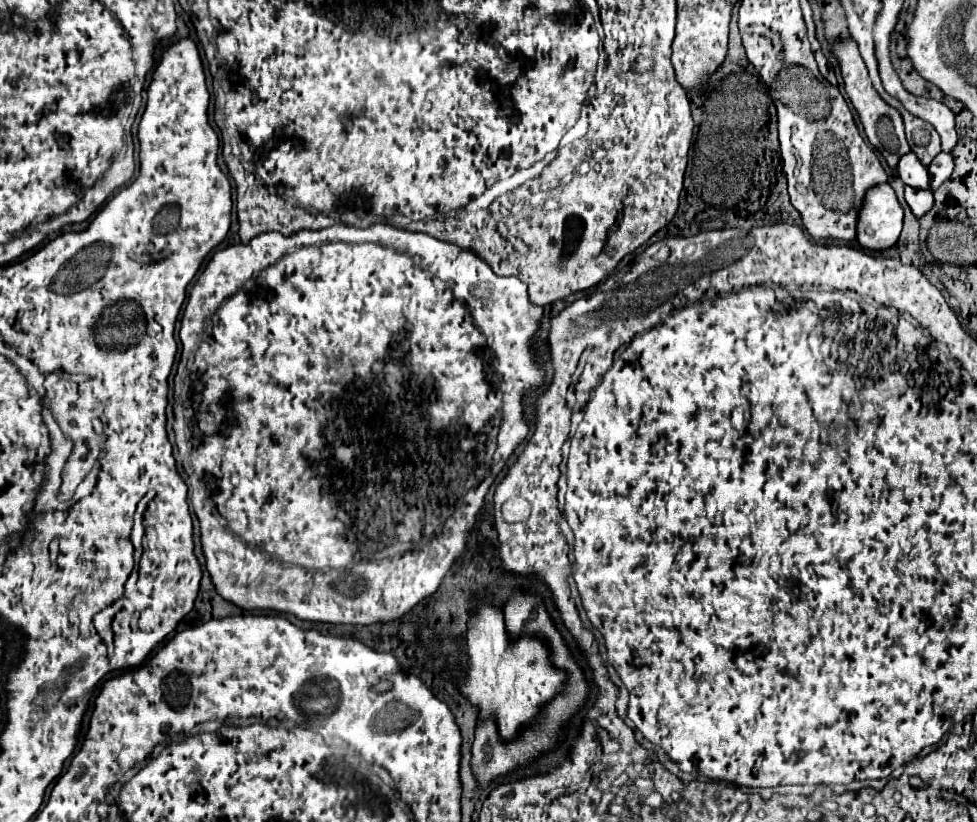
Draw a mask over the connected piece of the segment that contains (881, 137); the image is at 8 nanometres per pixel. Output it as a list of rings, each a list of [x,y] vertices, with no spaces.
[[[837,37],[837,39],[831,43],[831,51],[833,51],[835,59],[839,61],[841,75],[843,75],[843,81],[845,81],[845,91],[847,91],[847,95],[849,95],[849,99],[851,99],[851,103],[853,103],[857,115],[859,115],[859,121],[861,121],[861,125],[863,125],[863,129],[865,129],[865,135],[867,135],[869,143],[885,157],[885,161],[887,161],[889,167],[897,167],[899,157],[911,151],[911,147],[909,147],[909,143],[907,143],[907,139],[905,139],[903,119],[901,119],[899,111],[893,109],[891,105],[887,105],[887,103],[879,97],[879,93],[873,89],[873,85],[871,85],[871,81],[869,81],[869,73],[867,73],[867,69],[865,69],[865,63],[863,63],[863,59],[861,59],[861,55],[859,55],[857,43],[855,43],[851,37],[847,37],[847,39]]]

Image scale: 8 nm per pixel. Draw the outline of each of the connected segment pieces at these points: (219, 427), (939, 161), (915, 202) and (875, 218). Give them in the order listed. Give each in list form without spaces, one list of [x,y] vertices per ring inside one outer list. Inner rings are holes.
[[[335,225],[335,227],[327,227],[327,229],[319,229],[319,231],[301,231],[293,237],[283,237],[281,233],[263,233],[263,235],[253,237],[247,245],[231,245],[223,251],[217,251],[189,293],[189,301],[185,305],[185,311],[181,317],[181,328],[179,329],[179,339],[183,345],[180,359],[181,371],[185,369],[187,364],[193,362],[193,365],[189,367],[188,378],[176,378],[176,381],[190,384],[189,395],[184,400],[189,399],[191,407],[193,407],[193,429],[195,429],[197,443],[193,447],[193,453],[189,448],[181,448],[180,452],[185,461],[190,461],[191,455],[193,469],[195,469],[197,477],[207,485],[207,489],[211,491],[211,499],[213,499],[213,501],[209,501],[207,489],[195,489],[193,491],[193,509],[199,517],[201,543],[203,543],[203,553],[207,559],[207,569],[211,573],[211,581],[223,599],[235,603],[237,607],[241,607],[245,611],[271,609],[271,611],[289,613],[289,615],[295,615],[297,619],[307,619],[307,621],[353,623],[353,625],[371,625],[377,621],[385,623],[385,621],[393,621],[393,619],[405,615],[415,603],[419,603],[427,595],[433,595],[439,589],[441,579],[445,577],[445,573],[449,571],[453,561],[465,549],[465,537],[467,537],[467,533],[475,521],[475,513],[483,505],[483,497],[485,497],[487,489],[491,487],[493,479],[499,475],[499,471],[507,463],[509,455],[517,449],[517,445],[525,439],[525,435],[529,431],[529,423],[527,423],[525,411],[521,407],[521,395],[531,387],[543,385],[545,369],[535,363],[533,353],[529,349],[533,331],[537,329],[537,323],[543,317],[543,307],[529,303],[527,289],[525,289],[523,281],[519,281],[517,277],[495,275],[491,271],[491,267],[485,265],[475,253],[471,253],[467,249],[459,249],[459,247],[445,243],[445,241],[437,241],[435,237],[425,235],[425,233],[409,233],[409,231],[397,229],[399,237],[395,237],[395,235],[391,237],[391,235],[387,235],[387,231],[391,231],[391,229],[395,229],[395,227],[371,225],[367,229],[355,229],[355,227],[347,227],[347,225]],[[485,339],[489,341],[489,347],[495,354],[495,369],[501,376],[501,391],[499,391],[499,385],[495,381],[485,377],[485,367],[483,367]],[[501,393],[503,393],[503,421],[501,421],[497,445],[495,445],[493,419],[501,411]],[[219,515],[225,517],[229,527],[225,527],[219,521]]]
[[[941,151],[941,153],[931,161],[931,165],[927,167],[929,179],[931,179],[931,189],[935,191],[943,181],[947,181],[947,179],[953,175],[953,169],[955,169],[955,163],[953,163],[951,153]]]
[[[905,185],[905,201],[911,207],[915,217],[923,217],[933,207],[933,191],[931,189],[913,189]]]
[[[889,183],[869,191],[861,221],[857,223],[857,243],[869,251],[887,251],[899,241],[903,209]]]

